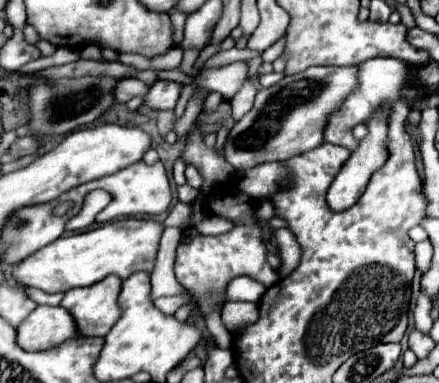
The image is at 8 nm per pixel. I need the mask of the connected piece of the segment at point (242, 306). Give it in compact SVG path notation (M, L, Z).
M228 302L222 308L222 320L224 326L234 334L238 326L256 322L259 318L258 305L251 302Z

